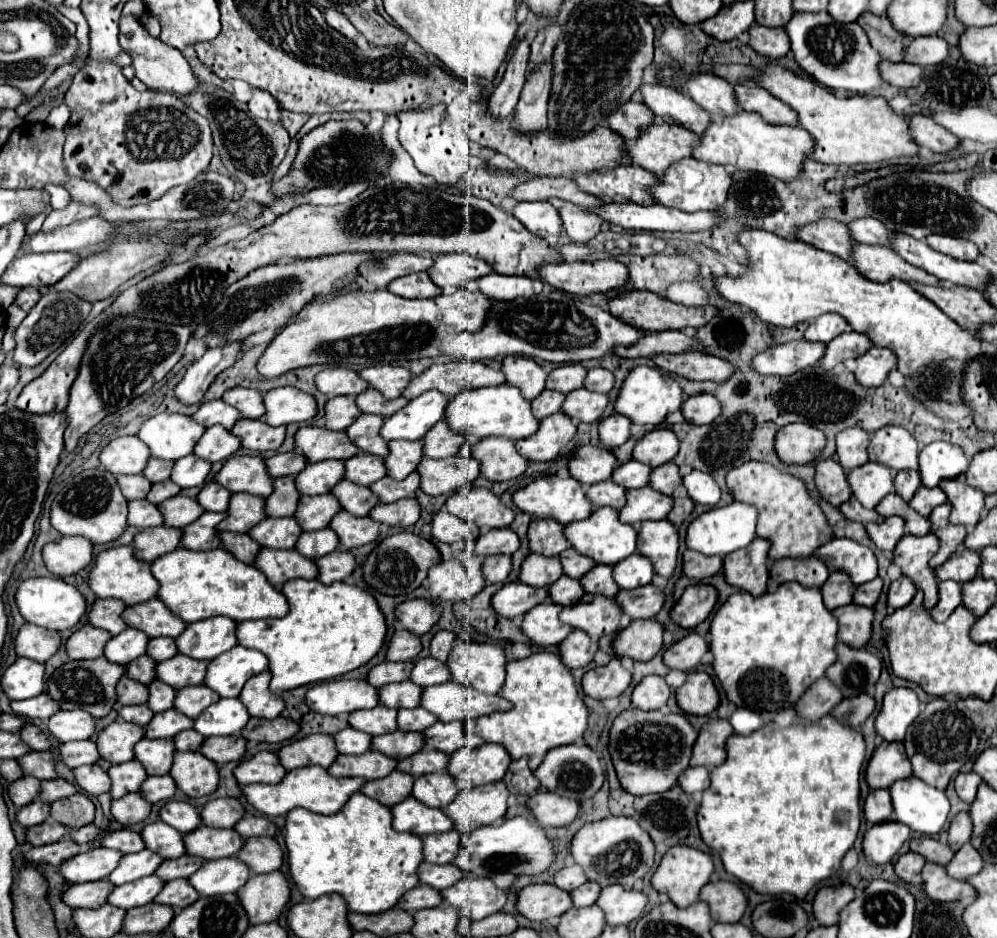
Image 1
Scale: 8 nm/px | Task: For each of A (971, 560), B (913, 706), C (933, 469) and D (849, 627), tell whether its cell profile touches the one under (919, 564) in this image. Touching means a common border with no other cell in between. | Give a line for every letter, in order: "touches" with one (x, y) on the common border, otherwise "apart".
A: touches (936, 575)
B: apart
C: apart
D: apart

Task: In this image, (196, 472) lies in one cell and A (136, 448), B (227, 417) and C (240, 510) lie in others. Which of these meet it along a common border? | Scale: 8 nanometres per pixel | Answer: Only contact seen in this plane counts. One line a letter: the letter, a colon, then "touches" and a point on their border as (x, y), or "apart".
A: apart
B: apart
C: apart

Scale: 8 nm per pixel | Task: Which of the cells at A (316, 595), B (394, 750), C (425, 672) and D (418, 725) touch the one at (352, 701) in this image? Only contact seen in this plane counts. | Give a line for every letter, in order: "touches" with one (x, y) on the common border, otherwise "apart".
A: touches (327, 680)
B: apart
C: apart
D: apart

